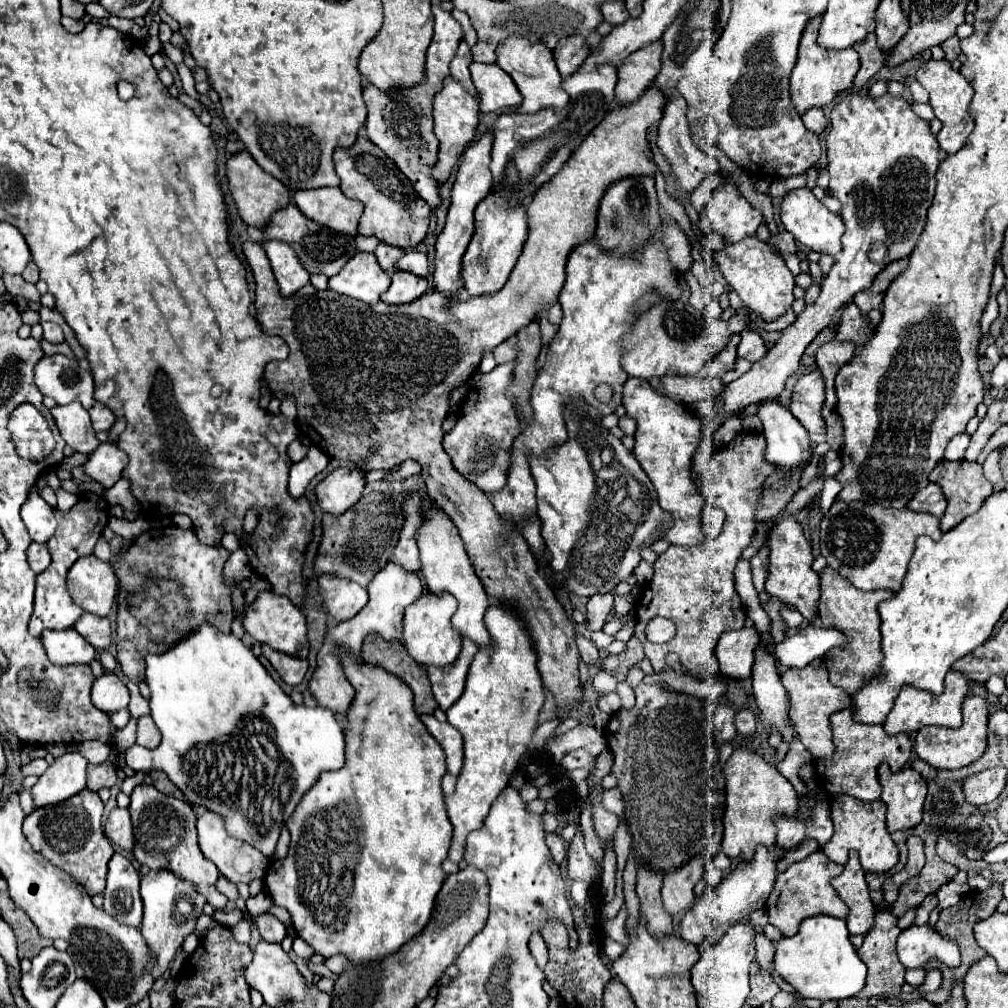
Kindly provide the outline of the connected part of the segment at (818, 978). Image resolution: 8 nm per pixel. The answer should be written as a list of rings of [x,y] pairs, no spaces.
[[[814,915],[800,923],[794,937],[784,937],[776,943],[776,971],[782,979],[790,983],[802,997],[812,997],[820,1001],[848,999],[864,987],[866,965],[858,957],[844,919],[830,915]]]

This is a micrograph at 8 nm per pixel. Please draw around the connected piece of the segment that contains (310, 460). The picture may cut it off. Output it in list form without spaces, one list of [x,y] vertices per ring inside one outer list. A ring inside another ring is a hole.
[[[310,447],[308,455],[294,463],[290,469],[290,483],[288,483],[288,491],[292,497],[300,497],[304,495],[308,483],[326,469],[326,465],[330,463],[330,457],[320,449],[320,447]]]

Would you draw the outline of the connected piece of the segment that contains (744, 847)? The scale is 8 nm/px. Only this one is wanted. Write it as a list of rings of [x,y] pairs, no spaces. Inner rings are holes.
[[[738,745],[730,755],[730,759],[726,761],[724,777],[726,777],[726,807],[722,819],[724,823],[722,851],[730,859],[748,861],[760,845],[774,849],[776,827],[772,823],[772,817],[778,813],[794,815],[800,801],[790,781],[774,765],[756,755],[750,747],[742,745]]]

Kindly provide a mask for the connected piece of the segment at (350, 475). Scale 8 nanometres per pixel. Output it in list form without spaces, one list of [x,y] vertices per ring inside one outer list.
[[[338,467],[316,489],[320,507],[326,513],[342,515],[350,509],[366,487],[366,471],[362,467]]]

